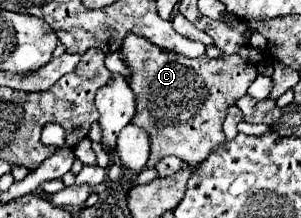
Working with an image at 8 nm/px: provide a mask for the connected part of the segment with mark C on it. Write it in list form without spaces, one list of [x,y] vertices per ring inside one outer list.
[[[138,35],[126,37],[120,53],[132,69],[130,87],[136,95],[136,115],[132,123],[142,125],[152,141],[152,153],[146,167],[154,167],[166,155],[176,155],[193,166],[224,145],[226,137],[222,133],[222,121],[226,109],[234,105],[258,77],[256,67],[242,61],[242,57],[222,55],[210,59],[208,55],[202,55],[190,59],[168,55]]]

